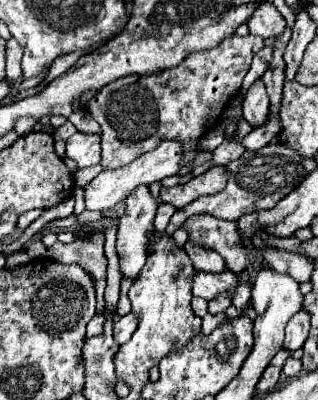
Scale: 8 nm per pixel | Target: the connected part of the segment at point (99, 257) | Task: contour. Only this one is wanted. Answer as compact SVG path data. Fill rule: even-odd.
M93 234L83 240L75 240L71 244L57 242L47 250L47 258L63 264L77 262L81 268L89 270L95 278L96 312L100 313L104 306L105 270L107 270L107 258L103 252L103 234Z

